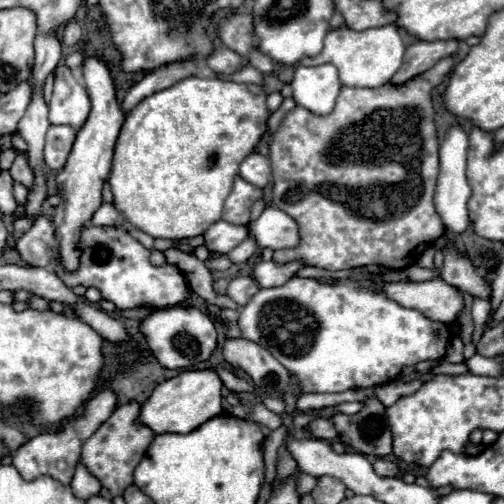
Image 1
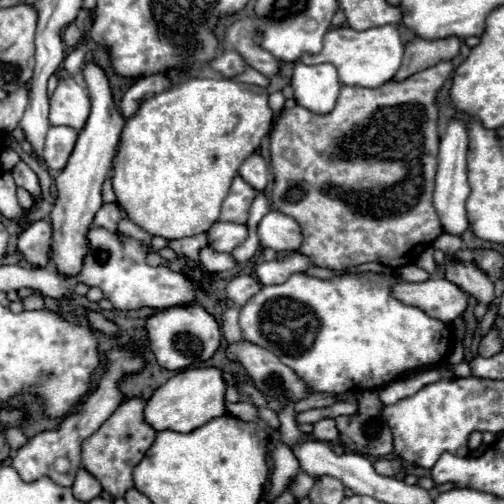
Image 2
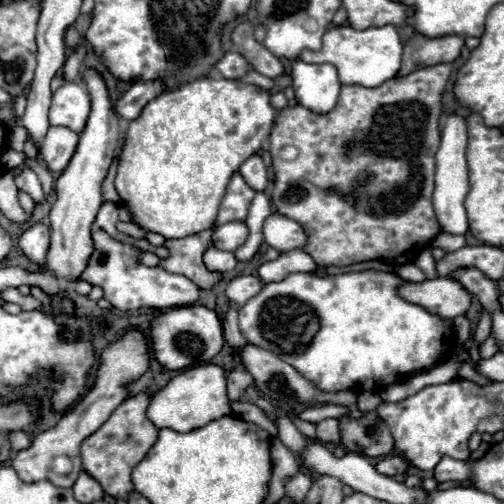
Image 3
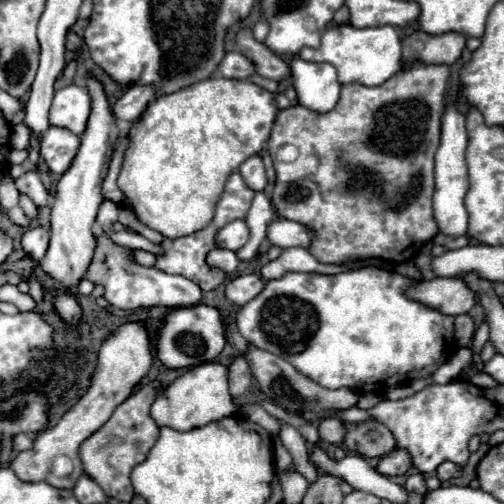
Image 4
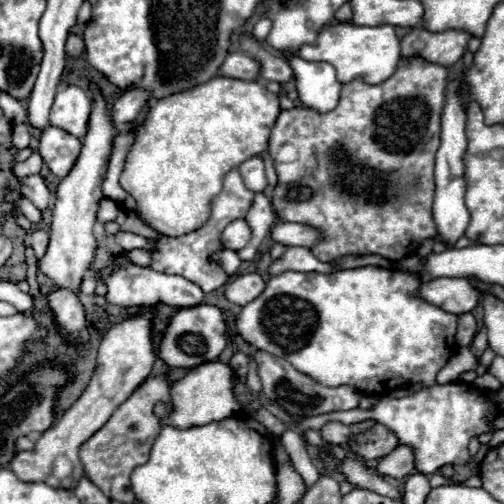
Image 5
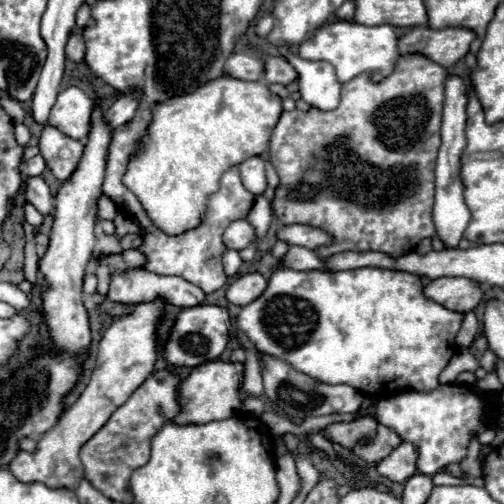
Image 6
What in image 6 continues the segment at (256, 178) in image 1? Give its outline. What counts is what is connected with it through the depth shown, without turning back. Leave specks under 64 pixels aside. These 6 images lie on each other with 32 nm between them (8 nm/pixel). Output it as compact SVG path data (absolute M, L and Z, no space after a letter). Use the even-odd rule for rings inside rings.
M260 156L244 160L240 166L240 176L242 184L252 192L252 194L262 194L266 190L266 172L264 172L264 160Z

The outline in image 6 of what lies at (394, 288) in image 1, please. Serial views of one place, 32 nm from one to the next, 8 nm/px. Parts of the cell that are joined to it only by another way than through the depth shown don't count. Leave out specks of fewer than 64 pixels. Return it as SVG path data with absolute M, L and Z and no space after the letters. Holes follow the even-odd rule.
M436 278L424 286L424 296L448 310L470 312L484 298L484 290L470 278Z

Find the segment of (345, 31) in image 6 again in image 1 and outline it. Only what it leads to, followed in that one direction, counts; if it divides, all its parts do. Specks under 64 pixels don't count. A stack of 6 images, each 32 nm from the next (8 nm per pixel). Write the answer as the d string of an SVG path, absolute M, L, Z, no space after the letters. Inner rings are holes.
M386 24L386 26L380 26L380 28L368 28L368 30L362 30L362 32L356 32L356 30L350 30L350 28L342 26L342 28L330 30L326 34L324 50L316 58L304 58L300 64L302 66L320 66L320 64L330 62L330 64L334 64L338 68L340 82L344 86L352 86L352 88L378 88L378 86L384 86L384 84L390 82L390 78L394 76L394 72L402 64L402 56L404 56L404 44L402 44L402 38L400 38L396 26Z

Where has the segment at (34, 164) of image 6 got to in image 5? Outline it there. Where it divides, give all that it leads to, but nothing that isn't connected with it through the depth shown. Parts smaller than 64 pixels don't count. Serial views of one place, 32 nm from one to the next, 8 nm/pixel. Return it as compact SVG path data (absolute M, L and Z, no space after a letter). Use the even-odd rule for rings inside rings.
M34 150L28 160L20 162L20 164L14 164L12 172L14 172L16 178L24 178L24 176L28 176L28 174L38 174L40 168L42 168L42 158L40 158L40 154L36 154L36 150Z

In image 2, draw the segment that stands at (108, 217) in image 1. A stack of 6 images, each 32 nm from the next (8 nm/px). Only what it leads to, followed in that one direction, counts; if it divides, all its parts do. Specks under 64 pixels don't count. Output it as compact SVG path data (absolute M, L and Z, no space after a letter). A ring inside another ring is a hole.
M102 204L102 208L96 212L92 226L102 226L112 232L116 232L116 226L120 222L120 210L116 204Z

